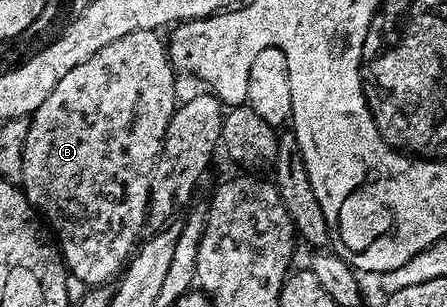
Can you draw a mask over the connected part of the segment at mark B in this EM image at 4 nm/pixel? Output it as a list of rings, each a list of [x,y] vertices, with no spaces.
[[[131,33],[130,35],[122,35],[122,39],[114,39],[114,43],[102,47],[102,51],[98,51],[90,59],[86,59],[86,63],[78,63],[78,67],[74,67],[74,71],[69,71],[64,78],[58,79],[58,87],[54,87],[54,91],[50,91],[50,95],[46,95],[46,103],[42,103],[42,107],[38,107],[28,121],[28,134],[24,141],[24,172],[22,174],[24,196],[28,198],[33,210],[45,222],[48,220],[56,228],[57,238],[55,237],[55,240],[58,242],[60,255],[64,259],[67,272],[73,277],[82,279],[85,287],[107,286],[127,266],[141,240],[140,232],[145,232],[146,229],[150,179],[154,175],[158,155],[162,151],[166,127],[178,104],[178,96],[176,97],[177,74],[167,56],[156,57],[156,39],[151,33]]]

